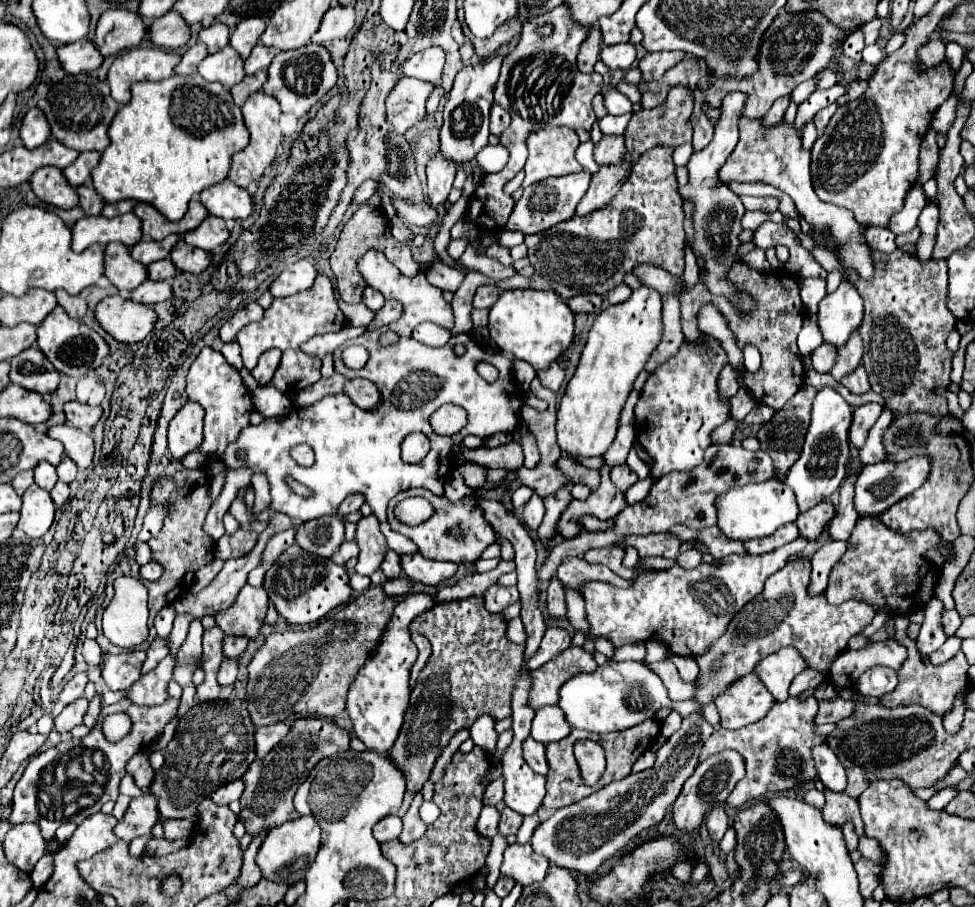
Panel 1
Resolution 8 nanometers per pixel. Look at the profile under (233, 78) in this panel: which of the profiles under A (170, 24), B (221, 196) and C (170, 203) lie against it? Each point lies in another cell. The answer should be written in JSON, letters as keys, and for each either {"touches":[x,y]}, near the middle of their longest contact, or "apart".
{"A":"apart","B":"apart","C":{"touches":[214,81]}}

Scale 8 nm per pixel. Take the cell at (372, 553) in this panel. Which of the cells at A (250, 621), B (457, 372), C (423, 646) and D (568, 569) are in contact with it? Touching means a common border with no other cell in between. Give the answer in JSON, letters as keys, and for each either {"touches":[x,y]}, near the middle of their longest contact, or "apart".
{"A":"apart","B":{"touches":[380,529]},"C":"apart","D":"apart"}

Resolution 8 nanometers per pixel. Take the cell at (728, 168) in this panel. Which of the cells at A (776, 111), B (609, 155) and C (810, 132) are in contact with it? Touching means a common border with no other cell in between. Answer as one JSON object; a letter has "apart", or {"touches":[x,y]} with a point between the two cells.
{"A":{"touches":[770,126]},"B":"apart","C":{"touches":[801,144]}}

